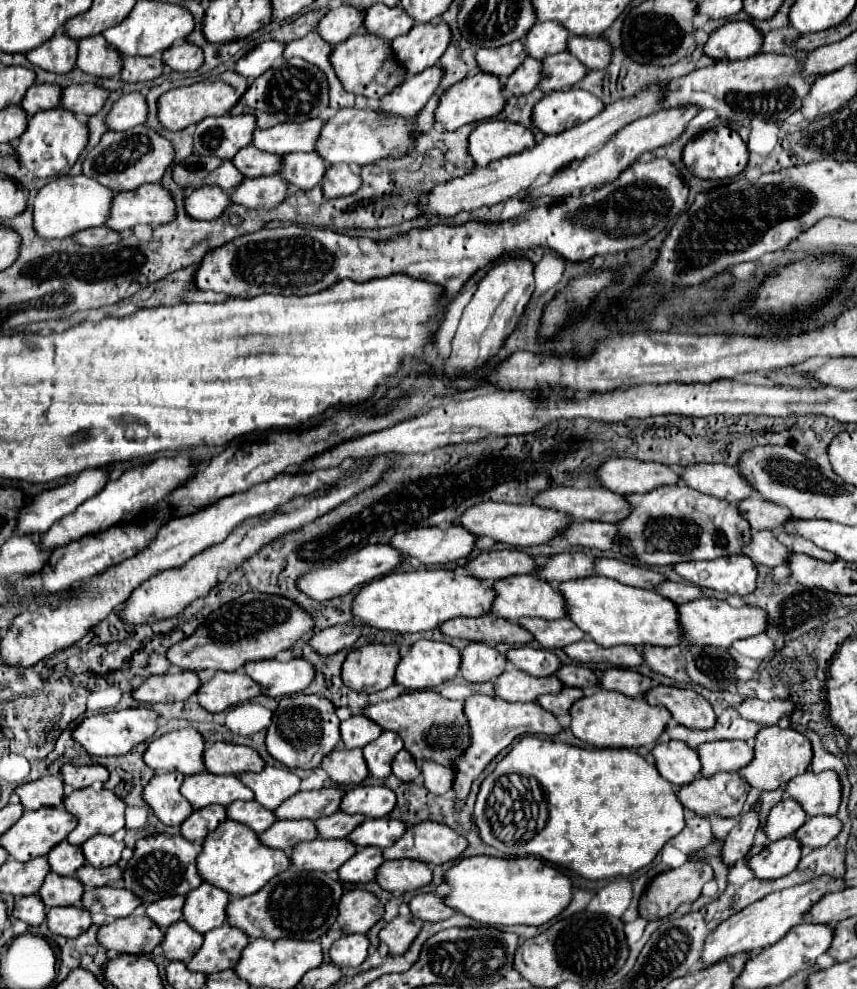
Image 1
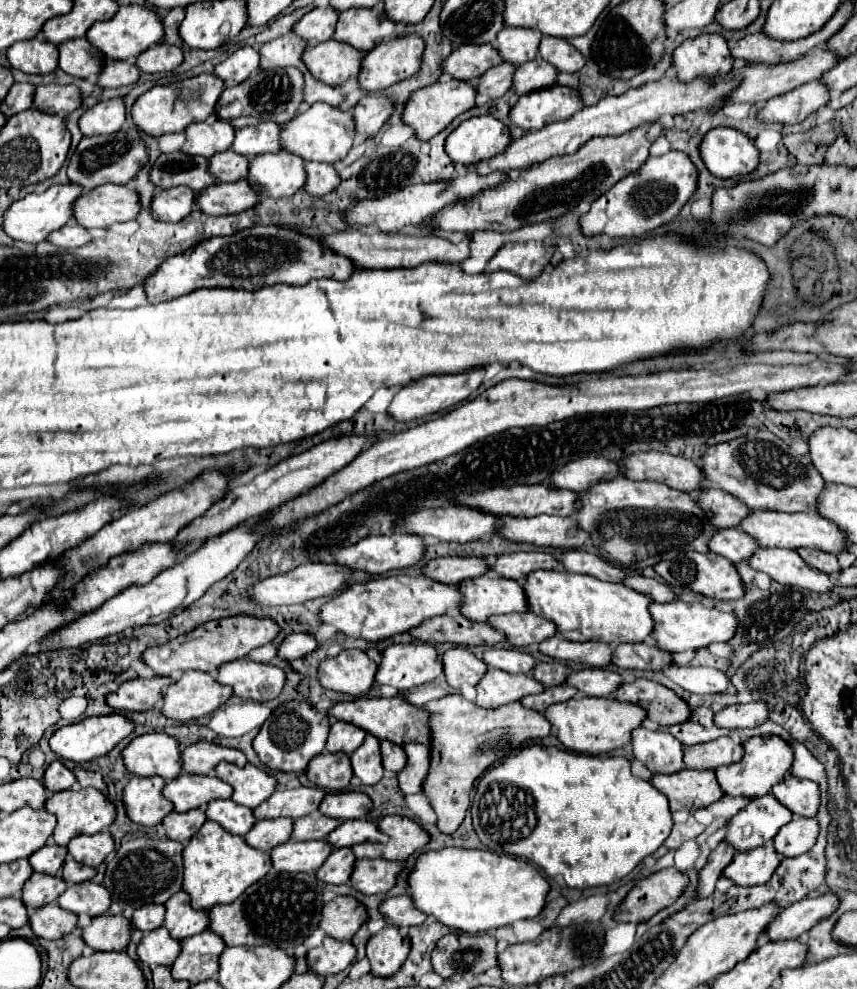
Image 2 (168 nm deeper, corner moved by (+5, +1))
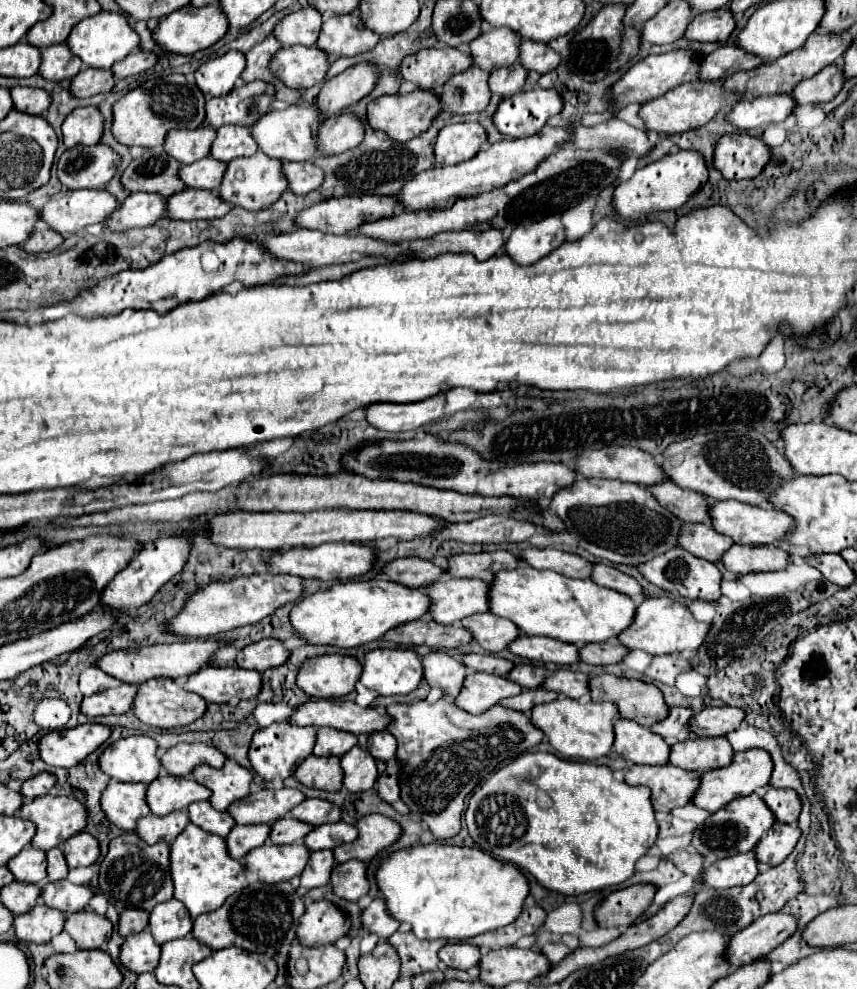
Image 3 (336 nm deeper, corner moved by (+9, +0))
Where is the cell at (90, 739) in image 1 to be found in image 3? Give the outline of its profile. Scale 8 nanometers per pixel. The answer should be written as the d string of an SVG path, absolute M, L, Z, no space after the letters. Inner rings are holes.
M98 723L78 725L74 729L52 731L40 737L38 757L52 767L74 767L86 759L98 745L110 737L110 729Z

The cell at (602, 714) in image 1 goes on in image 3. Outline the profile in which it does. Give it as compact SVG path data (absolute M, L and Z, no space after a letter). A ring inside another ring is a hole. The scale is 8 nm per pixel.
M556 699L552 703L536 705L532 709L532 725L538 727L550 741L550 745L566 759L598 759L608 753L614 741L614 717L618 709L614 703L580 703L576 699Z

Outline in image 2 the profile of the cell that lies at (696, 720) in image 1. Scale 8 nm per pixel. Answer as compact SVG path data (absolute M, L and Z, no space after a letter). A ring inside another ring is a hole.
M646 678L620 686L616 698L620 702L634 702L644 706L648 710L648 718L660 726L682 724L688 720L688 716L692 716L690 706L674 690Z

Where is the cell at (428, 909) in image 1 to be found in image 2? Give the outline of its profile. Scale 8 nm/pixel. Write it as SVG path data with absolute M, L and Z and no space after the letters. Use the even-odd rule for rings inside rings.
M408 894L386 898L380 906L380 912L384 914L384 918L390 918L390 922L394 926L400 926L400 928L424 924L424 920L428 918L418 908L412 908L412 898Z

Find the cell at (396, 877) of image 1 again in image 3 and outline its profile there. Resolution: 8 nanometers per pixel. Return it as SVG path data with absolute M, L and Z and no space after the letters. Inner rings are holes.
M354 859L348 863L336 863L332 869L330 887L336 897L344 901L358 901L370 889L366 879L366 863Z

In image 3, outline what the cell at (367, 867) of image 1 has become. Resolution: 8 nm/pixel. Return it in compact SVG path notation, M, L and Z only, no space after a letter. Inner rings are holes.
M324 849L324 851L312 851L306 869L300 873L300 887L314 889L314 887L328 885L334 863L336 861L334 861L332 851L328 851L328 849Z

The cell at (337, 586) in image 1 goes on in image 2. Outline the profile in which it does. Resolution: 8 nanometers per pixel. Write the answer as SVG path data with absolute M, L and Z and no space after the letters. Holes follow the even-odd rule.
M312 562L312 564L302 564L286 574L278 574L278 576L270 576L260 580L258 584L252 586L250 594L258 604L266 604L266 606L282 606L282 604L300 604L306 600L314 600L320 596L332 596L336 592L340 592L348 580L348 576L352 574L352 570L348 566L330 562Z

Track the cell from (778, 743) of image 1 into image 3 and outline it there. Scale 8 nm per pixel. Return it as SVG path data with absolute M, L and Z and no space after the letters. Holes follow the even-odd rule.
M750 749L750 751L736 753L734 761L728 767L712 769L712 771L706 771L706 773L700 775L700 789L696 789L690 803L714 813L716 809L722 809L724 805L728 805L728 801L732 801L736 797L752 795L756 789L768 785L770 775L772 775L772 767L774 765L772 765L770 755L762 749Z

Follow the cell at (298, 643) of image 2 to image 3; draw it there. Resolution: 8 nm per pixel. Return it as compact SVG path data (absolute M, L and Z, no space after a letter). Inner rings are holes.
M262 639L258 643L246 645L238 653L236 663L238 663L238 667L264 673L270 667L284 665L288 661L288 657L290 657L290 651L282 645L282 641L278 641L278 639Z

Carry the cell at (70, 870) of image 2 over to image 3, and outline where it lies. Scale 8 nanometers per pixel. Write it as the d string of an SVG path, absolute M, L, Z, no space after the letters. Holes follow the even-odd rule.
M58 847L46 851L46 861L48 861L48 879L50 881L66 879L68 865L66 865L66 859L64 859L64 855L62 855L62 851Z

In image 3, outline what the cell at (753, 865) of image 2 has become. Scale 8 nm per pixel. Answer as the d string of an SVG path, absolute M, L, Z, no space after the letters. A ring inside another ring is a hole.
M738 853L726 859L720 859L702 871L702 883L712 889L742 887L754 881L758 875L758 861L752 853Z

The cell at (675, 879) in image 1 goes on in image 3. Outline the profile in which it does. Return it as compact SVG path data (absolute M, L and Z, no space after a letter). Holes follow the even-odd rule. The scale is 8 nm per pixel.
M632 885L610 893L596 909L594 919L600 927L628 927L654 901L654 885Z

